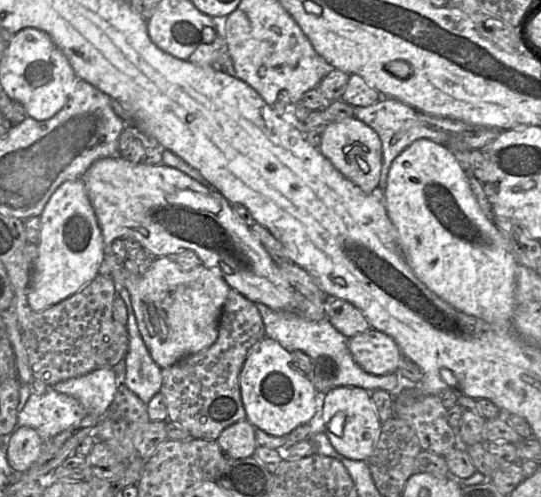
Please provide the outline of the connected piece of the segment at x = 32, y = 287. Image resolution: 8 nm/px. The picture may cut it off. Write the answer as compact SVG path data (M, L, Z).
M82 178L62 183L41 215L38 257L32 263L27 299L33 311L42 311L77 293L100 271L105 258L103 235Z

